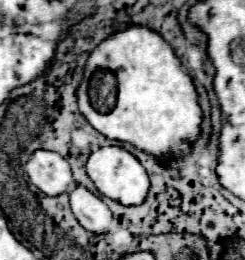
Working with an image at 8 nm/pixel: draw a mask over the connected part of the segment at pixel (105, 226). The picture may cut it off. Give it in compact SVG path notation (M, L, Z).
M74 185L70 191L70 207L72 213L76 215L78 223L94 233L106 233L112 229L114 217L110 209L94 195L90 193L84 185Z

